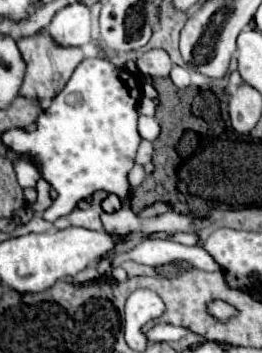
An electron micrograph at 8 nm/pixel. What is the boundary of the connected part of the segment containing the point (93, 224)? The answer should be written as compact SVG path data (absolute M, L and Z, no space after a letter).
M93 208L87 210L73 210L69 216L61 216L59 220L53 222L55 228L63 230L69 226L81 226L81 228L89 228L89 230L101 230L101 218Z

